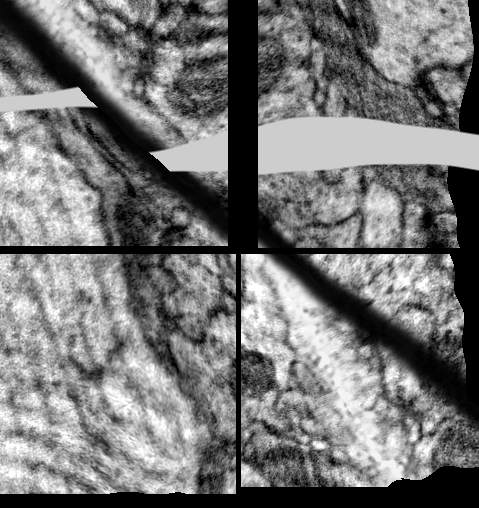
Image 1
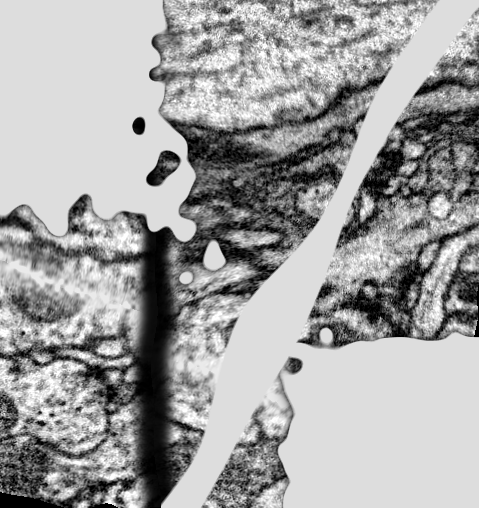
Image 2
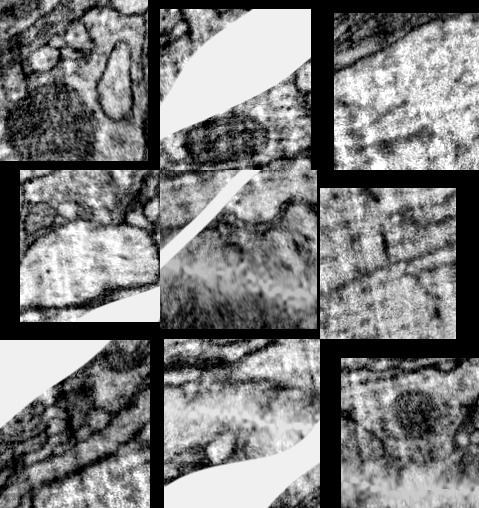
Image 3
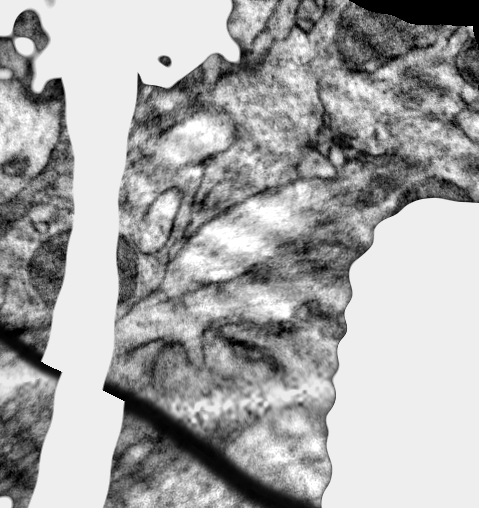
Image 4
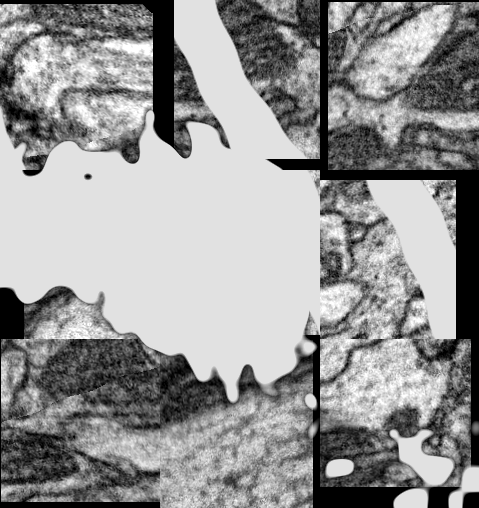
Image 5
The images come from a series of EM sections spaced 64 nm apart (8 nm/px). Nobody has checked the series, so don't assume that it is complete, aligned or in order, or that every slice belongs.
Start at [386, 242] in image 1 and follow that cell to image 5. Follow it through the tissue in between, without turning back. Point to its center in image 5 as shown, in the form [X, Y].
[328, 306]

